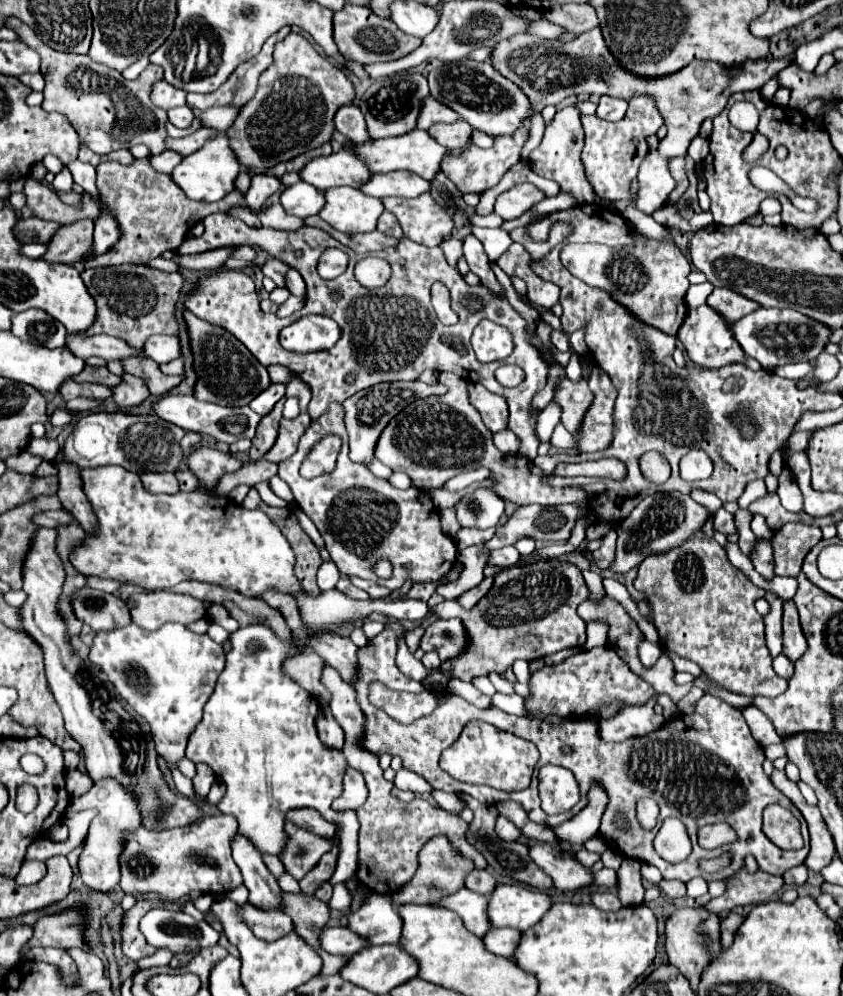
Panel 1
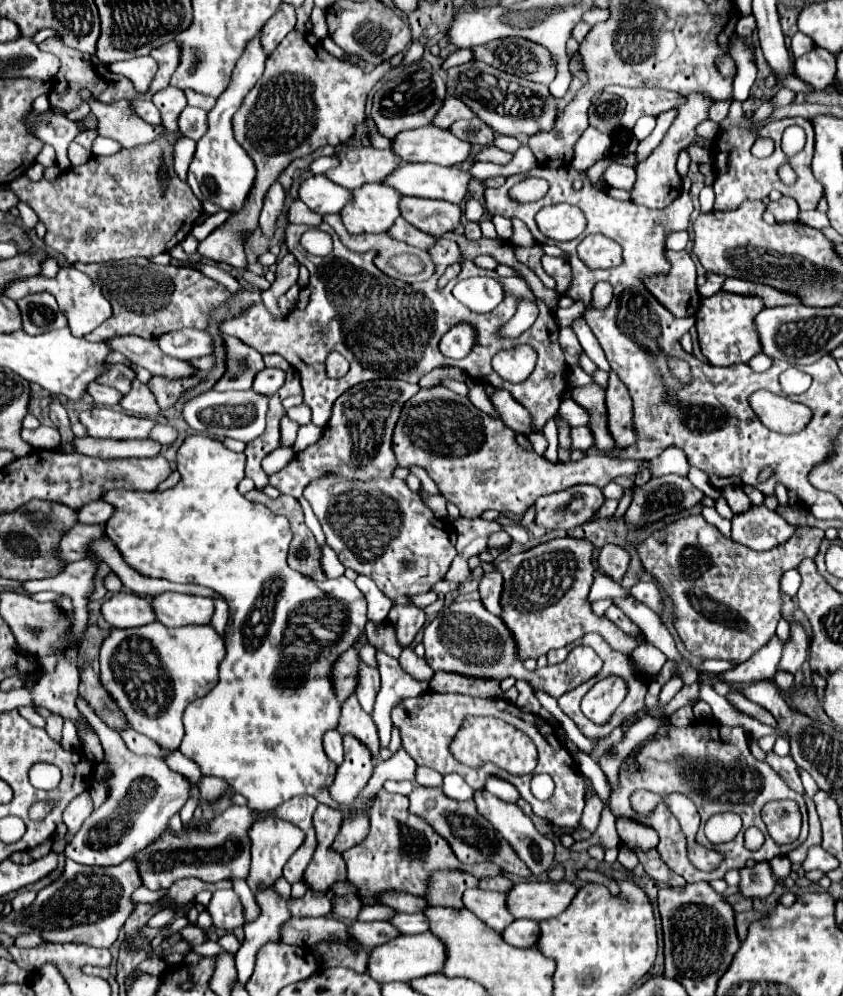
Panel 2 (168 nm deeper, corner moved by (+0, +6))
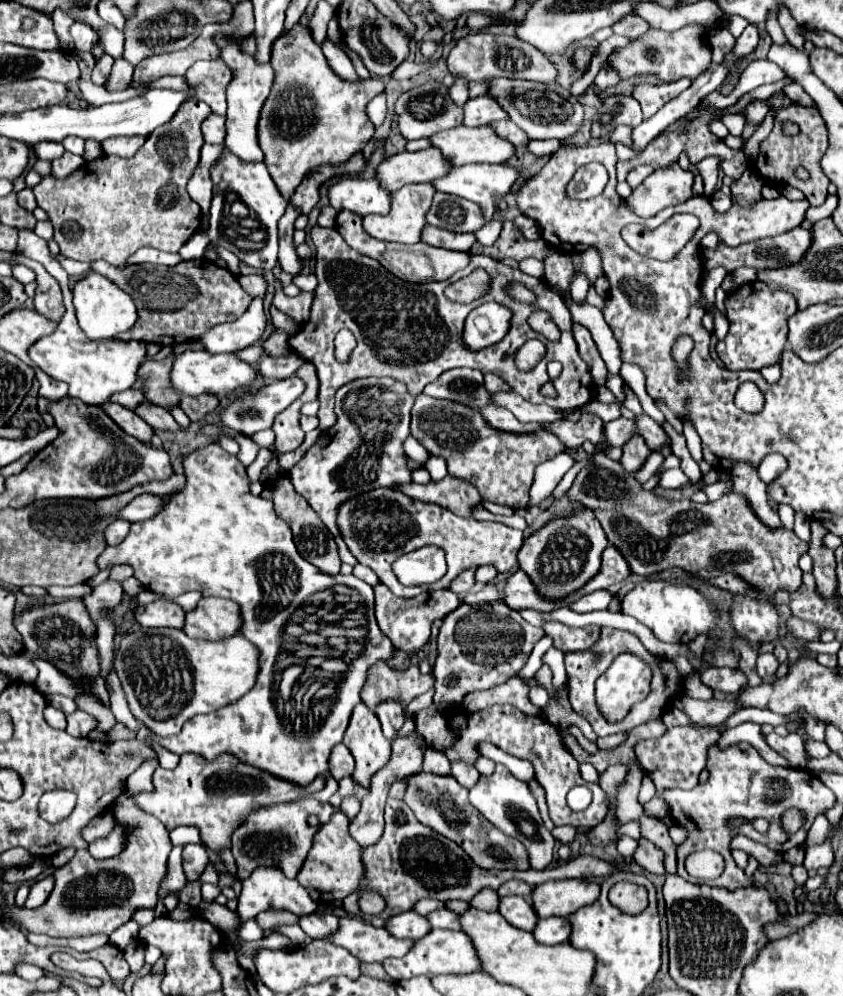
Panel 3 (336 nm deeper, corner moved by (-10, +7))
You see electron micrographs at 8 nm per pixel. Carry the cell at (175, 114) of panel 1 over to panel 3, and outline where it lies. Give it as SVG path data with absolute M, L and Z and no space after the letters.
M211 112L205 118L205 124L201 124L201 132L203 132L203 140L209 144L223 144L225 140L225 118Z

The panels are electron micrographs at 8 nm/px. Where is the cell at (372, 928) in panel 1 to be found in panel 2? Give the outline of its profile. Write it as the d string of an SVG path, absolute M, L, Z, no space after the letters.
M397 913L393 919L395 927L399 927L401 933L405 935L413 935L413 933L425 933L429 931L429 921L423 913L415 913L415 915L407 915L407 913Z

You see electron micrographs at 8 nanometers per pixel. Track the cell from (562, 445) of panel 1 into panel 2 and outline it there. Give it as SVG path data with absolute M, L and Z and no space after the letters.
M583 425L583 427L573 427L571 429L571 441L573 441L573 449L579 449L579 451L587 451L593 447L593 435L591 431L587 429L589 425Z

